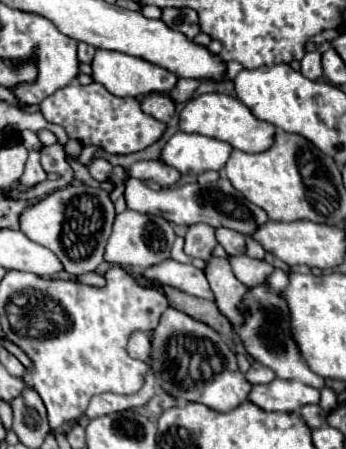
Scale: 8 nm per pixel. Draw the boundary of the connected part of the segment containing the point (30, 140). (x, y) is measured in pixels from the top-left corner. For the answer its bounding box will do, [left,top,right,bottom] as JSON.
[22,131,42,151]

